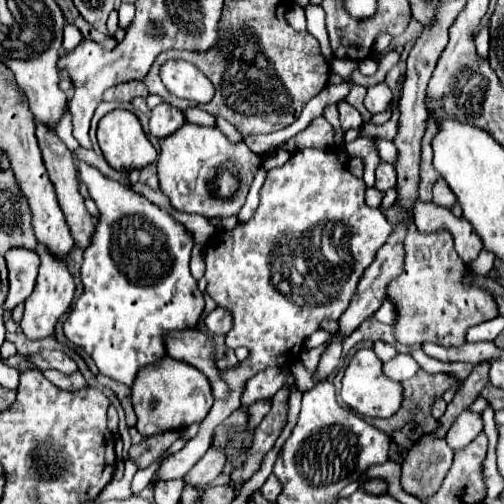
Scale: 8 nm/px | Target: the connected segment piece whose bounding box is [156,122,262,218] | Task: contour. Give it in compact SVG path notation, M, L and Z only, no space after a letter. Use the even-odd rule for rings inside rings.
M186 122L178 132L174 132L174 136L162 140L162 150L160 150L160 156L158 156L156 164L158 164L160 188L162 188L162 192L166 192L166 196L170 198L170 202L176 210L202 214L206 218L216 218L216 216L226 218L226 216L236 216L240 212L242 204L246 202L246 196L248 196L250 184L254 180L254 174L262 164L262 158L258 154L254 154L244 142L230 142L216 126L208 128L208 126ZM216 156L226 158L226 162L230 166L234 166L238 182L240 182L234 196L230 196L226 200L218 200L218 196L212 196L212 194L198 194L196 192L198 170L202 168L202 164L206 160L216 158Z

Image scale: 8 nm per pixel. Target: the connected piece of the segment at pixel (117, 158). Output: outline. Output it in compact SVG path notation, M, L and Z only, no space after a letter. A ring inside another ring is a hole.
M112 110L108 112L100 124L98 124L98 144L100 150L106 158L106 162L114 168L114 170L122 170L122 172L130 172L130 170L140 170L148 164L152 164L158 156L158 152L154 150L154 146L150 144L150 140L146 138L140 120L128 112L128 110Z

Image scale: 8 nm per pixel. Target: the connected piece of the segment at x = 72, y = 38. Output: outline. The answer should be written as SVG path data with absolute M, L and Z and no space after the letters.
M66 23L63 30L62 47L65 52L73 50L82 42L80 31L72 24Z

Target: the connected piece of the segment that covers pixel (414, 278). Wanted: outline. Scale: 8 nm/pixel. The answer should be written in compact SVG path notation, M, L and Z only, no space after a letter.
M410 224L406 244L404 272L388 286L388 296L398 306L396 340L408 346L420 346L422 342L434 342L440 346L462 346L466 330L498 316L496 302L480 288L462 284L468 272L466 264L454 250L452 236L448 232L420 234Z

